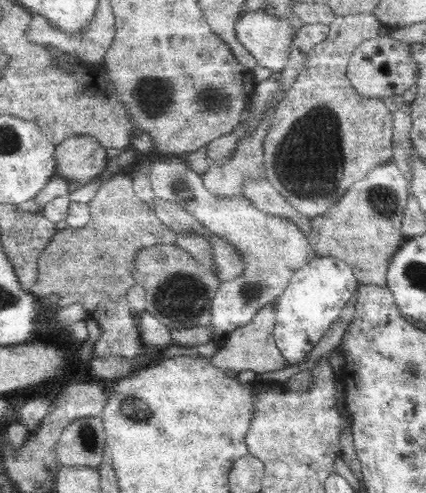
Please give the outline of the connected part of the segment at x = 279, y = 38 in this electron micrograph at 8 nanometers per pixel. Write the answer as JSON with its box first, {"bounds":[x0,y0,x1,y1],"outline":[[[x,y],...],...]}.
{"bounds":[236,11,292,71],"outline":[[[248,11],[239,17],[236,37],[246,47],[257,64],[280,71],[287,65],[292,50],[291,24],[287,18],[278,18],[260,11]]]}

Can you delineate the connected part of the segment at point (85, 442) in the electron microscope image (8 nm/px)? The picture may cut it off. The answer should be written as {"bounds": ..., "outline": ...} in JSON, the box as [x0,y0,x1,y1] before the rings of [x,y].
{"bounds":[57,415,106,466],"outline":[[[101,415],[69,422],[57,442],[61,466],[97,466],[106,454],[106,431]]]}

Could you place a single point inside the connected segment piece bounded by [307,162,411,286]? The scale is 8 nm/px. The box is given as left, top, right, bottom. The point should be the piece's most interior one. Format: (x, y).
(363, 228)

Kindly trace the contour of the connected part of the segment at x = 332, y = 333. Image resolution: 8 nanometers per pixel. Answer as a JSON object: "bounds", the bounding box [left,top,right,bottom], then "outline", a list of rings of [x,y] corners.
{"bounds":[303,290,357,362],"outline":[[[357,290],[352,298],[347,302],[344,310],[342,310],[340,318],[338,318],[338,320],[328,328],[324,333],[324,336],[322,336],[318,341],[318,344],[316,344],[316,346],[314,346],[314,348],[306,355],[303,362],[308,362],[308,360],[312,362],[318,361],[322,356],[328,356],[330,352],[340,348],[341,340],[348,328],[349,322],[352,322],[356,299]]]}

